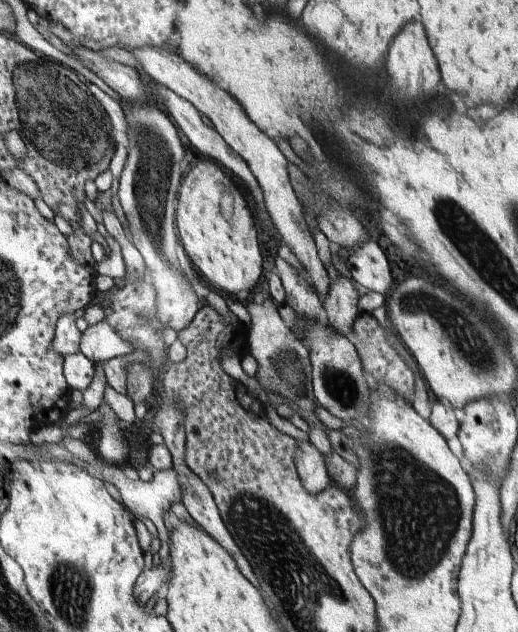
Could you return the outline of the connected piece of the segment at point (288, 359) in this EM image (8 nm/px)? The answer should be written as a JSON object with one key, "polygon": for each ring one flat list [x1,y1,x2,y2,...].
{"polygon":[[251,296,245,302,241,300,241,303,245,305,250,318,250,326,247,323,248,350,258,362,258,374,261,378,258,381,259,387,252,393,256,393,256,397,263,397,264,387,269,386,275,392,287,397,295,406,299,406,303,416,307,418,307,423,311,428,311,432,308,433,309,440,315,445,315,448,321,451,323,455,333,452,326,434,328,428,313,414,313,407,316,404,313,400,312,366,308,357,308,348,293,334,293,330,283,322,278,311,279,308,277,308,271,296,259,303,253,301,253,296]]}

